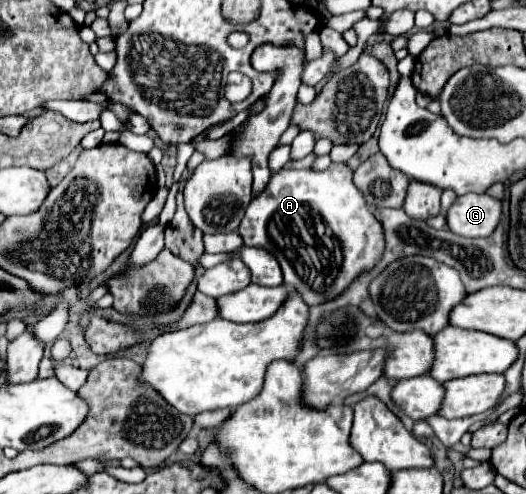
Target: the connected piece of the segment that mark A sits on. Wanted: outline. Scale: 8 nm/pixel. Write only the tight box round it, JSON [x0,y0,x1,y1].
[239,163,387,305]

